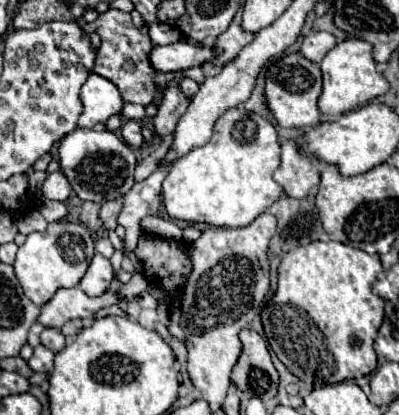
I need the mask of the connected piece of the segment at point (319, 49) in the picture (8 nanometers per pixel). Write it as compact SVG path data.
M311 32L303 38L303 44L301 44L301 54L305 58L309 58L311 62L319 64L323 60L323 56L337 44L335 36L329 34L329 32Z

